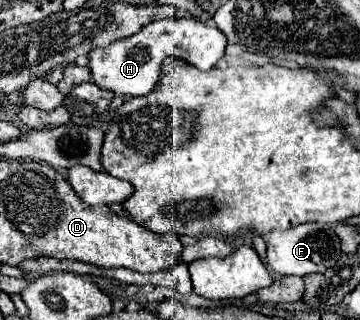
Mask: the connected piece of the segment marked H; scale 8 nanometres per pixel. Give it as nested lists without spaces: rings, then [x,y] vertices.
[[[173,17],[159,19],[145,25],[139,33],[119,39],[103,49],[93,49],[89,53],[89,69],[95,85],[99,89],[111,91],[125,97],[147,95],[161,75],[161,65],[167,57],[185,59],[201,71],[209,71],[225,53],[227,39],[215,25],[207,25],[195,17]]]

